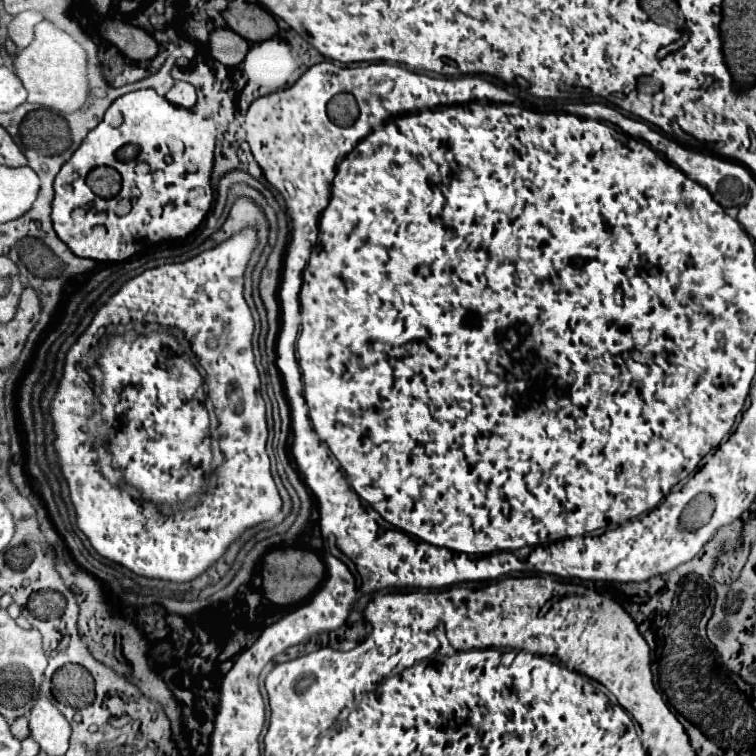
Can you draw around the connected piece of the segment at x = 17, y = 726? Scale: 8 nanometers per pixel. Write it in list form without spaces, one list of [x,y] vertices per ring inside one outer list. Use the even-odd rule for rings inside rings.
[[[19,717],[19,719],[15,719],[13,723],[11,723],[11,733],[19,739],[19,741],[23,741],[23,739],[27,739],[29,737],[29,729],[27,729],[27,717]]]

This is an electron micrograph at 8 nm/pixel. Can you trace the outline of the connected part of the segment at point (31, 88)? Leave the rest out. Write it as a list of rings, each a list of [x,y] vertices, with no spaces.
[[[41,21],[35,27],[33,43],[29,43],[29,47],[19,49],[13,55],[15,75],[21,79],[21,83],[29,91],[27,103],[39,103],[43,107],[49,107],[61,113],[77,111],[87,99],[85,63],[87,63],[87,55],[83,47],[77,41],[73,41],[65,31],[57,29],[47,21]]]

